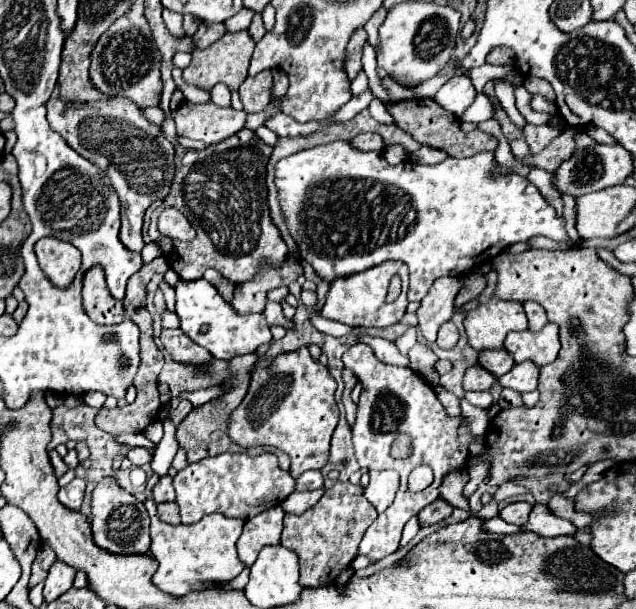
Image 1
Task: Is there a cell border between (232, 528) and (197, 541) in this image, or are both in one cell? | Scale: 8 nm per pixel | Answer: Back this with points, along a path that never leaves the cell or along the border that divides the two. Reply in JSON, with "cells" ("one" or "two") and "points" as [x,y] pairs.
{"cells":"one","points":[[228,526]]}

